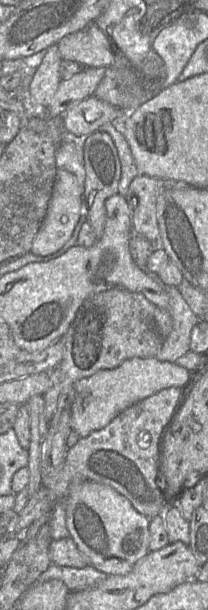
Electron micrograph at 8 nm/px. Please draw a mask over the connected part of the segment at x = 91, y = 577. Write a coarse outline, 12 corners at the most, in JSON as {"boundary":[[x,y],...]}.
{"boundary":[[52,564],[36,582],[59,579],[71,592],[90,588],[107,574]]}

